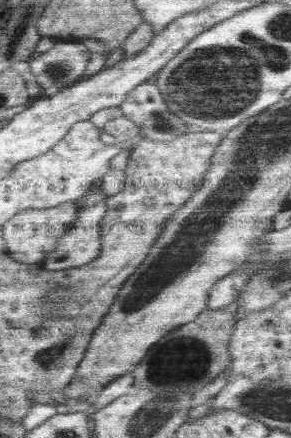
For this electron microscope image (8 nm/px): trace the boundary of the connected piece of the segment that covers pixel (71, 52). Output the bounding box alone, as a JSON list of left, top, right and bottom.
[29,41,90,92]

